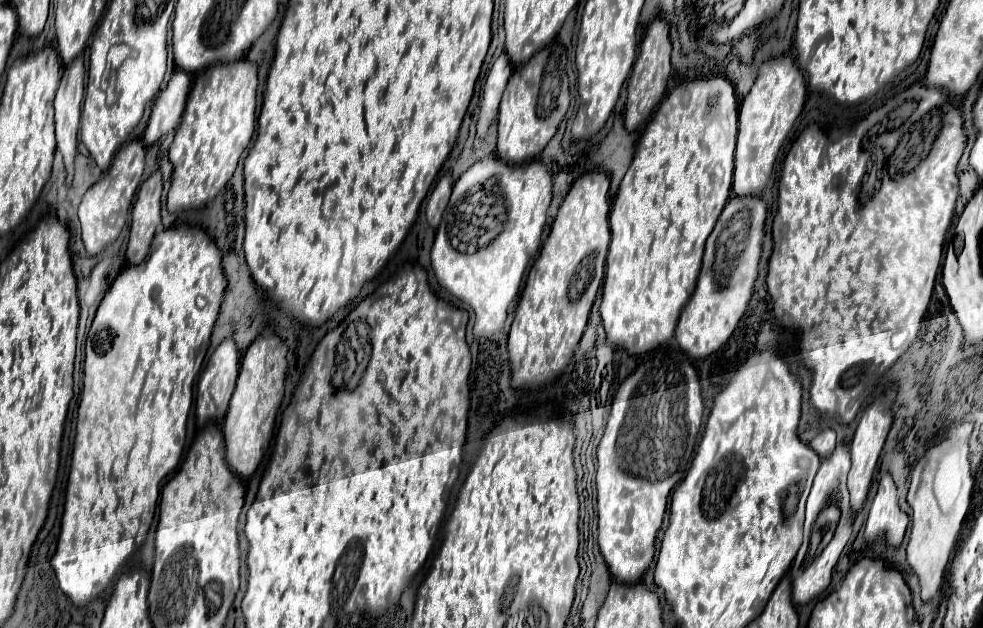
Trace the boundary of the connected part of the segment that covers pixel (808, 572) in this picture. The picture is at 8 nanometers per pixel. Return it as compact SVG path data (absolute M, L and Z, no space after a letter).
M843 507L843 517L835 529L831 543L823 549L823 553L817 559L813 559L813 563L801 575L793 579L795 605L809 603L829 587L833 567L837 565L837 559L851 537L851 517L853 513L849 511L849 507Z

